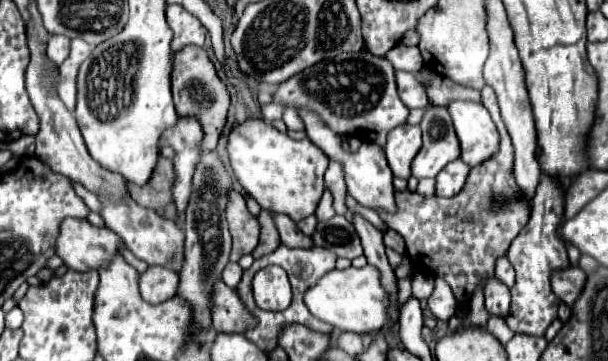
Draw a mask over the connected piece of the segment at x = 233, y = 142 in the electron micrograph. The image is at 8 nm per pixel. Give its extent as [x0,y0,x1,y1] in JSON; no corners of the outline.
[227,118,329,222]

